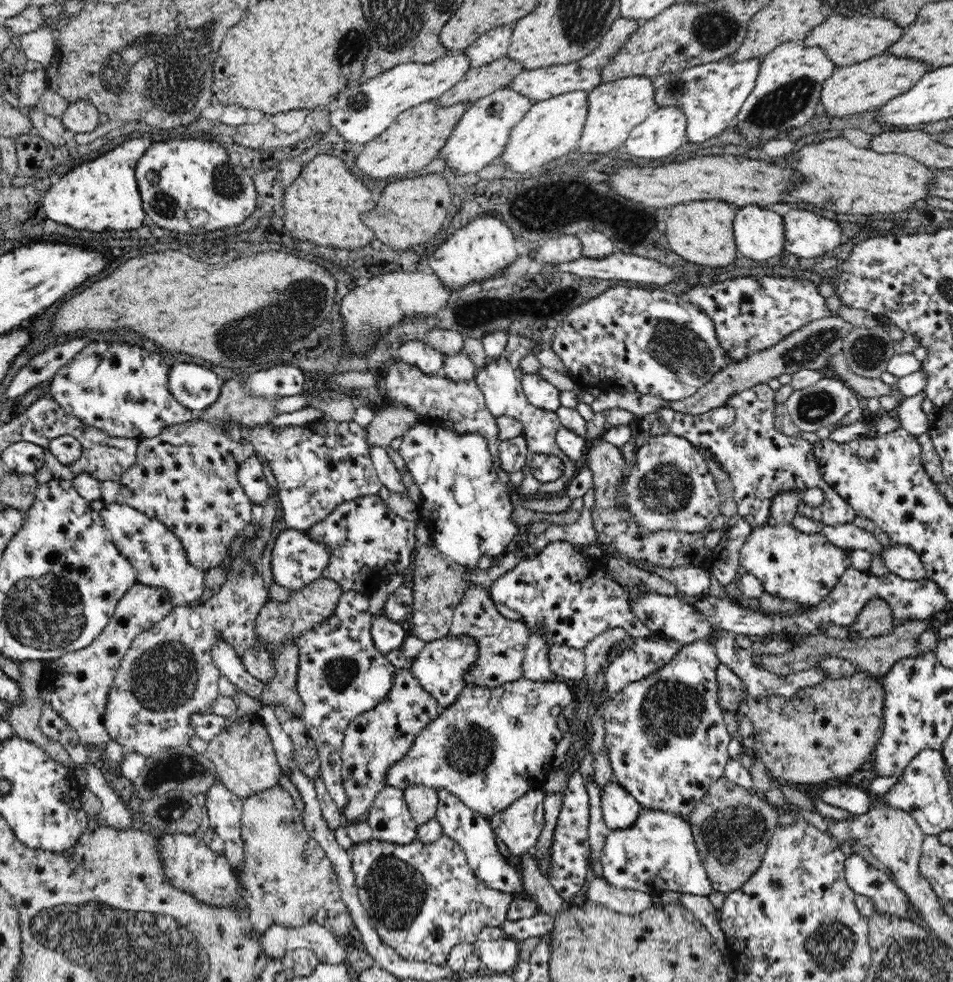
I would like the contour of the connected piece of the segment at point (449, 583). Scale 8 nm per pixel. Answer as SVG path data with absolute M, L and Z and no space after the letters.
M433 543L417 544L413 560L412 597L413 603L410 612L410 634L421 638L426 643L438 640L450 633L454 619L454 611L462 601L465 591L469 588L469 581L465 578L465 570L459 563L450 561L444 553L437 550Z

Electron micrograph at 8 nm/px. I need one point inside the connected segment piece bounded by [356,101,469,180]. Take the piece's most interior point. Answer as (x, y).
(414, 138)

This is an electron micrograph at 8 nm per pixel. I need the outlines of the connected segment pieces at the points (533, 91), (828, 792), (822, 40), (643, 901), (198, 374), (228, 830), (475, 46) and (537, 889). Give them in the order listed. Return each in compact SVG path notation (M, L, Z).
M619 17L608 30L608 34L601 40L598 48L594 49L588 56L582 60L570 62L570 64L556 64L556 66L540 68L532 71L523 71L508 84L508 89L518 92L521 96L526 97L532 103L541 102L548 98L555 98L568 92L586 91L590 92L602 84L600 74L602 68L611 59L611 56L619 49L619 46L640 26L641 22L632 22L625 18Z
M837 784L826 789L821 797L828 804L843 808L853 815L862 815L872 808L872 797L868 795L867 791L861 791L849 784Z
M828 15L824 22L811 28L802 41L808 48L814 46L821 48L837 67L844 67L876 57L878 54L884 54L886 46L900 40L900 36L902 36L902 28L894 26L885 18L882 20L868 16L842 18L842 16Z
M602 876L595 877L584 892L589 902L600 903L612 911L621 912L624 918L640 914L652 904L651 895L610 886Z
M178 362L169 366L167 377L171 395L195 413L202 412L219 397L218 376L210 368Z
M222 782L214 784L207 794L209 824L224 842L224 854L232 868L239 868L243 859L241 814L244 798L234 794Z
M513 25L499 26L485 32L464 49L470 69L481 68L499 58L506 57L511 44Z
M525 852L520 856L523 868L524 892L537 902L539 910L552 916L561 912L560 904L563 898L560 893L550 884L550 881L543 876L539 870L538 863L532 853Z

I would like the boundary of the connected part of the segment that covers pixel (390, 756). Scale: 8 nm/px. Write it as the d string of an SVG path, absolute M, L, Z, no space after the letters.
M409 663L395 670L392 688L380 704L351 720L341 750L342 780L348 795L348 806L341 810L342 821L348 823L366 818L375 796L386 787L387 772L392 764L408 756L419 732L439 715L437 705L432 695L420 687Z

